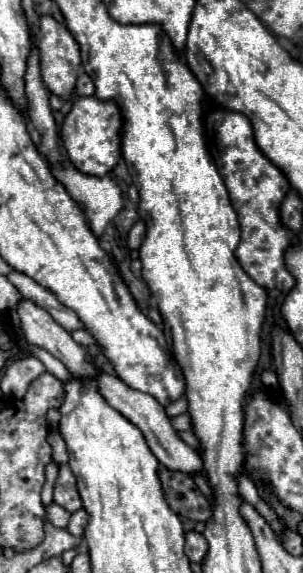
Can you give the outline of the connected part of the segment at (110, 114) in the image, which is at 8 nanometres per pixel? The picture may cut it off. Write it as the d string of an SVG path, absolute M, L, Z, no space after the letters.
M81 97L67 113L61 125L61 139L69 153L73 165L79 165L79 171L85 175L107 175L119 159L119 129L121 113L115 103L99 101L97 97Z

